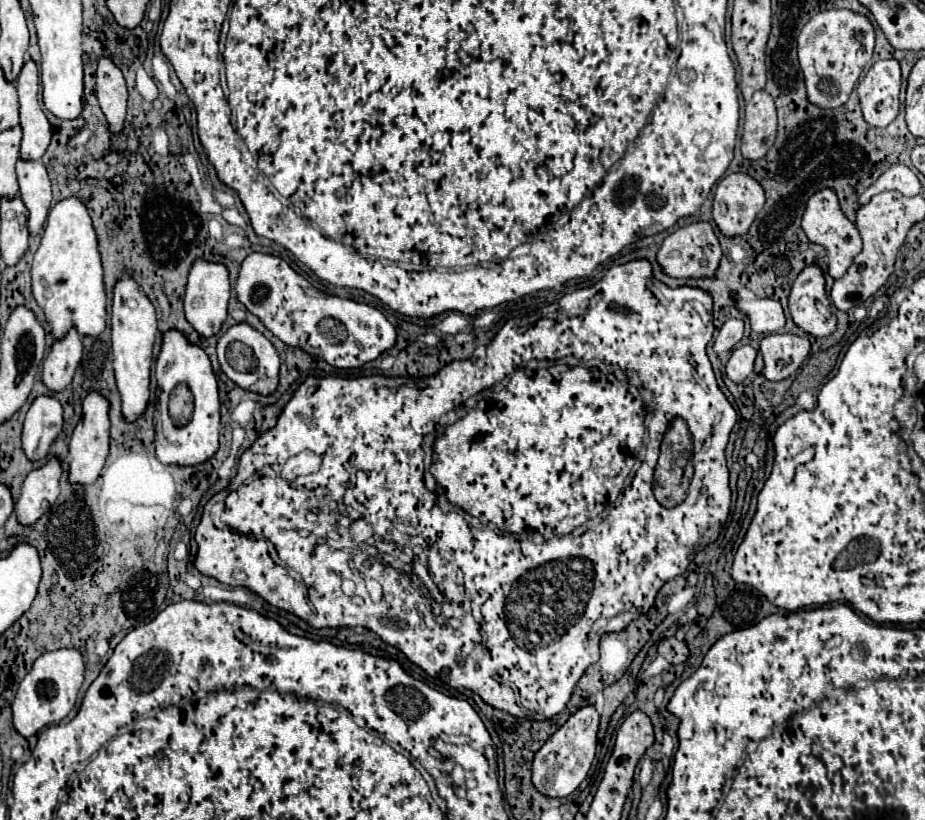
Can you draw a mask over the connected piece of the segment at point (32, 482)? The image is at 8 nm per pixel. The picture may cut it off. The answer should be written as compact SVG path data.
M53 456L45 466L31 470L21 486L21 496L15 504L15 514L21 524L29 526L37 522L57 500L59 496L59 478L61 464Z

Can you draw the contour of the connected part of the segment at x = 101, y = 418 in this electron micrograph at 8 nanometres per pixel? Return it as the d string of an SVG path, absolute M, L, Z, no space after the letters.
M89 392L83 400L83 416L73 430L69 442L69 456L71 456L71 470L69 480L73 484L91 484L99 478L99 472L105 464L109 452L109 400L101 392Z

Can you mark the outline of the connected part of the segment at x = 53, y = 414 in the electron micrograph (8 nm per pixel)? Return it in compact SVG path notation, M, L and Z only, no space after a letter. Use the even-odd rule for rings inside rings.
M37 396L25 416L23 450L29 460L45 458L63 426L63 408L55 396Z

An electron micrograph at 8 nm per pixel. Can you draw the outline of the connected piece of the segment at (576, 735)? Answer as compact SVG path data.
M595 706L579 708L547 742L537 750L533 758L533 786L537 792L549 798L569 796L587 776L597 748L597 730L599 730L599 712Z

